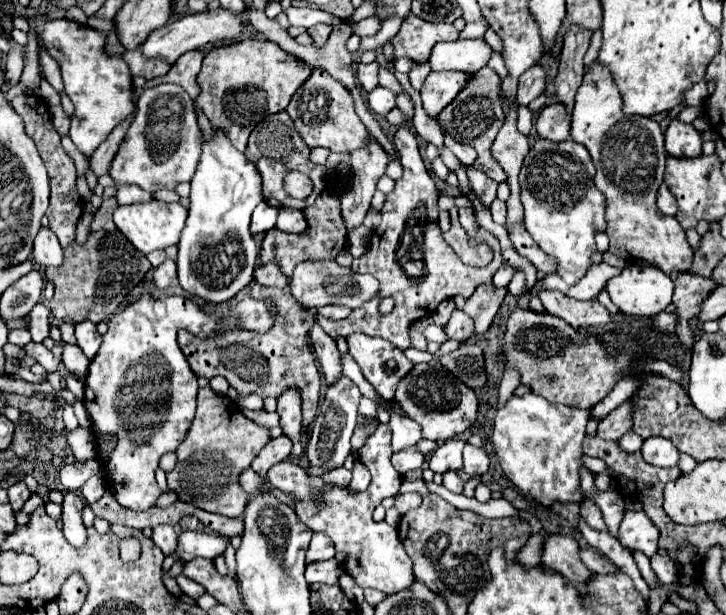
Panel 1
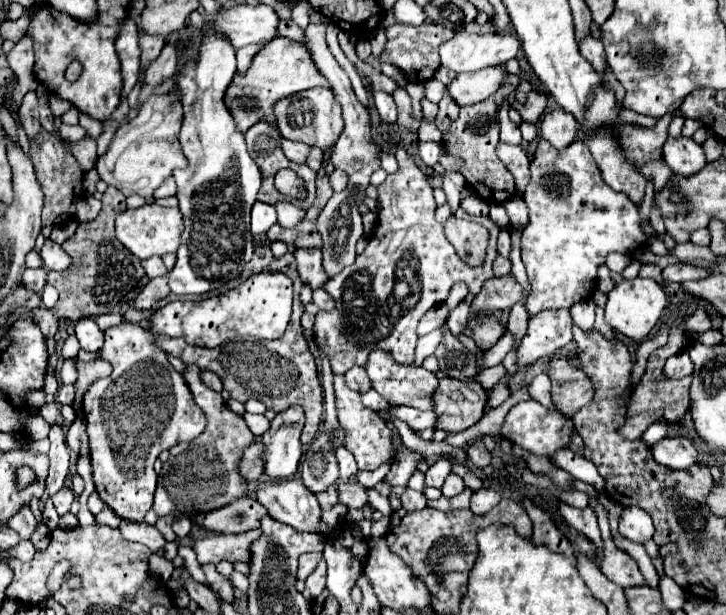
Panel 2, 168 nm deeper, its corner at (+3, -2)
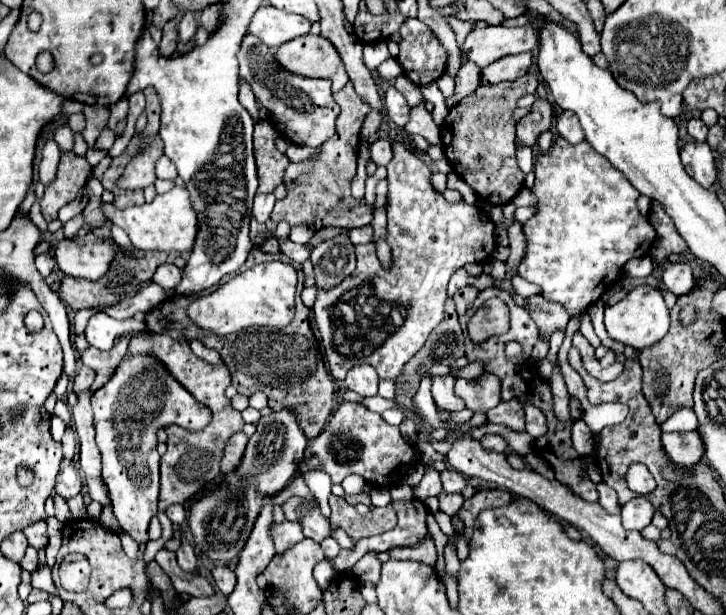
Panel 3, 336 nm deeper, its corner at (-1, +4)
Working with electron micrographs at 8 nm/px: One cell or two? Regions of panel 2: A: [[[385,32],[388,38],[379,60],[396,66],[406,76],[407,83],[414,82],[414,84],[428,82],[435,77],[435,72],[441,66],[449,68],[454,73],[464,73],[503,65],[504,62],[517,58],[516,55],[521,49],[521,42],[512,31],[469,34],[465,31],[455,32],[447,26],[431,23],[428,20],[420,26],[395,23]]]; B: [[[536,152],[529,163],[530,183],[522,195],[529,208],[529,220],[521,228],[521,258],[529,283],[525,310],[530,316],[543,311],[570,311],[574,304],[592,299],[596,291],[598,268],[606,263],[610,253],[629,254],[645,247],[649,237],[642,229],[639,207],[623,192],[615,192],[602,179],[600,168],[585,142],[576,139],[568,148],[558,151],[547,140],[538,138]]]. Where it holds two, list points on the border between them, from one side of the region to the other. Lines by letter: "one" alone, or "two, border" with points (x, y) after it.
A: two, border (455, 33), (438, 48), (441, 65)
B: one

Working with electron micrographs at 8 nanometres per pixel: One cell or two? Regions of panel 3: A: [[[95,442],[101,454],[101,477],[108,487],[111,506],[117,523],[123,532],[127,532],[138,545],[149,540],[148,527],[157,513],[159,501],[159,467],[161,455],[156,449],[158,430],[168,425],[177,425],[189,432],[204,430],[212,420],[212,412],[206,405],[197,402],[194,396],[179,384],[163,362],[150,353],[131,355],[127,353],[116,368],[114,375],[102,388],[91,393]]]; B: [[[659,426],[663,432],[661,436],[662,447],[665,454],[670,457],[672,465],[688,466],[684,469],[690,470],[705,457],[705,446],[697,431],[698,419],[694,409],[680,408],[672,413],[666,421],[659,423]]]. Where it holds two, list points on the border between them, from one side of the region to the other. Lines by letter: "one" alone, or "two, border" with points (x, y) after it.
A: one
B: two, border (696, 430), (679, 431), (663, 433)

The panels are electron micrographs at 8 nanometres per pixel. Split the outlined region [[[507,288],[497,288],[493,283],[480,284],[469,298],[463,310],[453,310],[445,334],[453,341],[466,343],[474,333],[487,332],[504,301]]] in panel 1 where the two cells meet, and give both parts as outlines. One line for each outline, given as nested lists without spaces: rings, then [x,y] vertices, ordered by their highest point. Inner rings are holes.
[[[493,283],[480,284],[469,298],[466,298],[463,312],[474,320],[476,334],[487,332],[504,301],[507,288],[497,288]]]
[[[461,309],[453,310],[447,325],[444,325],[445,334],[453,341],[466,343],[475,333],[474,320]]]

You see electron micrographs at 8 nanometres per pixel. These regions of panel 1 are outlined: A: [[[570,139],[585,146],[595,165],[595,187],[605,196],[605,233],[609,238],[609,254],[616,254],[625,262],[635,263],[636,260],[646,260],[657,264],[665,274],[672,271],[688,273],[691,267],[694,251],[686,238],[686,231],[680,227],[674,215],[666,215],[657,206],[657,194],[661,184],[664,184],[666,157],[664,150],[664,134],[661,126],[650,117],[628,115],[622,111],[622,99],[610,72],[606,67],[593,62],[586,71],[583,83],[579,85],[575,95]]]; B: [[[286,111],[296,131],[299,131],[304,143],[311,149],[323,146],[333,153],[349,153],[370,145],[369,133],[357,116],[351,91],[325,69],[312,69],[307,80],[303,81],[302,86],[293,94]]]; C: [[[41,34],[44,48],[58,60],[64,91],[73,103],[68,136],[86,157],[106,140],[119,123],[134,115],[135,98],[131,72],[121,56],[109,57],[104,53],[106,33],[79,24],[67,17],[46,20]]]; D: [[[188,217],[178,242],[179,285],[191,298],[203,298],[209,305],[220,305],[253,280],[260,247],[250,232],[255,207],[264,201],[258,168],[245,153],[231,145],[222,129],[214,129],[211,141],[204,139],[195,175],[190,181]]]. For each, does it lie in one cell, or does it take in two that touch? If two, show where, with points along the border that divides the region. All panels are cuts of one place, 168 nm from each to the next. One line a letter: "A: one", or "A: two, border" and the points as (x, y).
A: one
B: one
C: one
D: one

